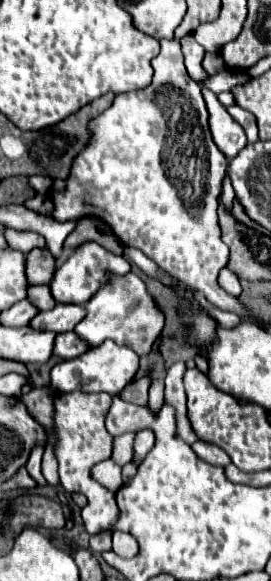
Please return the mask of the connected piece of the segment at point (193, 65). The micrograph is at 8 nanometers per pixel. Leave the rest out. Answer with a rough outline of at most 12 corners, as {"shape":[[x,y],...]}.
{"shape":[[192,35],[180,39],[184,65],[196,81],[208,75],[202,69],[204,49]]}

